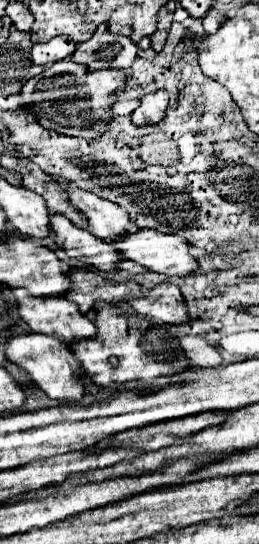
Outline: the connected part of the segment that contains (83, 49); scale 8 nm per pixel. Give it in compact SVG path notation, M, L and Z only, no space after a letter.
M101 24L87 42L77 44L77 50L71 56L71 60L77 64L85 64L89 72L95 72L105 68L113 70L129 68L135 56L137 56L137 46L129 38L111 34L107 30L107 24Z

